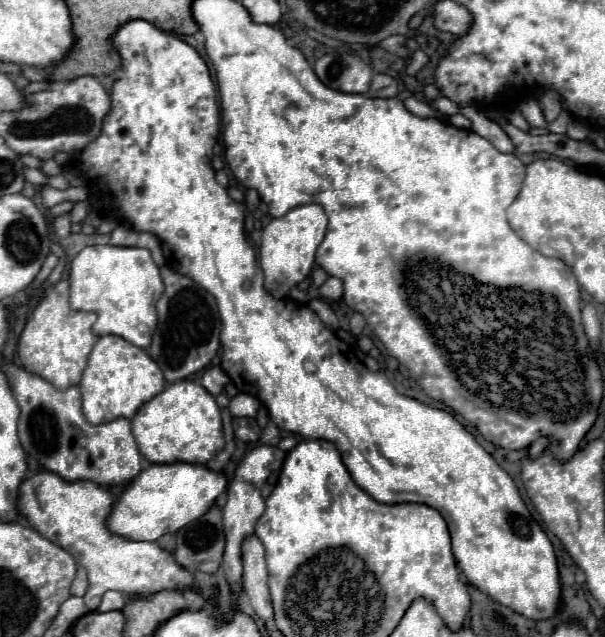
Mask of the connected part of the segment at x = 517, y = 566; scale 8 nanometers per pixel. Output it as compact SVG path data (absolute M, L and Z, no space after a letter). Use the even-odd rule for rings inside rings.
M132 20L126 22L116 36L112 38L112 44L116 46L116 50L122 56L122 78L116 80L114 88L112 88L112 110L110 110L110 118L106 118L106 126L102 128L102 134L98 138L98 142L94 142L94 146L86 146L86 150L82 150L80 160L72 162L72 166L78 166L88 180L102 180L110 186L112 196L110 196L110 204L104 208L104 214L112 214L112 216L122 216L124 220L128 220L132 224L134 230L138 232L152 232L160 238L162 242L162 250L164 250L164 258L166 264L178 272L178 274L186 274L190 278L194 278L194 282L198 282L204 290L210 290L210 294L214 294L216 302L218 302L218 310L220 310L220 320L222 320L222 332L220 332L220 342L222 342L222 368L226 370L226 374L230 376L230 380L236 384L236 388L240 392L246 392L250 396L258 396L260 402L268 408L270 418L274 420L274 424L282 430L288 432L296 432L302 434L304 438L316 438L316 440L328 440L334 442L334 446L338 446L340 454L342 454L342 462L346 464L346 468L350 470L350 476L354 478L354 482L366 490L374 500L384 502L384 504L398 504L398 502L420 502L426 504L434 510L438 510L442 514L442 518L448 524L450 536L452 536L452 550L456 556L456 564L458 568L466 574L466 578L470 580L470 584L474 584L476 588L480 588L482 592L486 592L492 600L512 608L514 612L530 618L530 620L548 620L552 618L562 604L562 582L560 582L560 574L558 574L558 564L556 564L556 554L554 554L554 546L550 542L550 538L546 536L546 532L540 528L540 524L530 516L514 480L496 464L496 460L474 440L474 436L446 410L440 408L432 408L426 406L414 398L396 394L396 388L390 384L390 380L384 376L384 372L370 372L362 361L356 360L352 350L348 348L346 342L338 340L336 336L332 336L330 330L326 330L320 322L320 318L308 308L308 306L296 306L296 302L284 302L284 300L274 300L270 298L270 294L266 294L266 290L262 288L262 270L256 266L256 258L254 258L254 250L250 248L250 244L244 238L244 212L246 206L236 204L226 188L222 188L216 178L214 178L214 170L212 170L212 148L218 136L218 128L220 128L220 112L218 112L218 104L216 104L216 88L212 84L210 72L206 68L206 62L198 56L198 52L188 46L186 42L182 42L180 38L158 30L156 26L152 26L146 20ZM244 280L252 280L252 288L244 290Z

